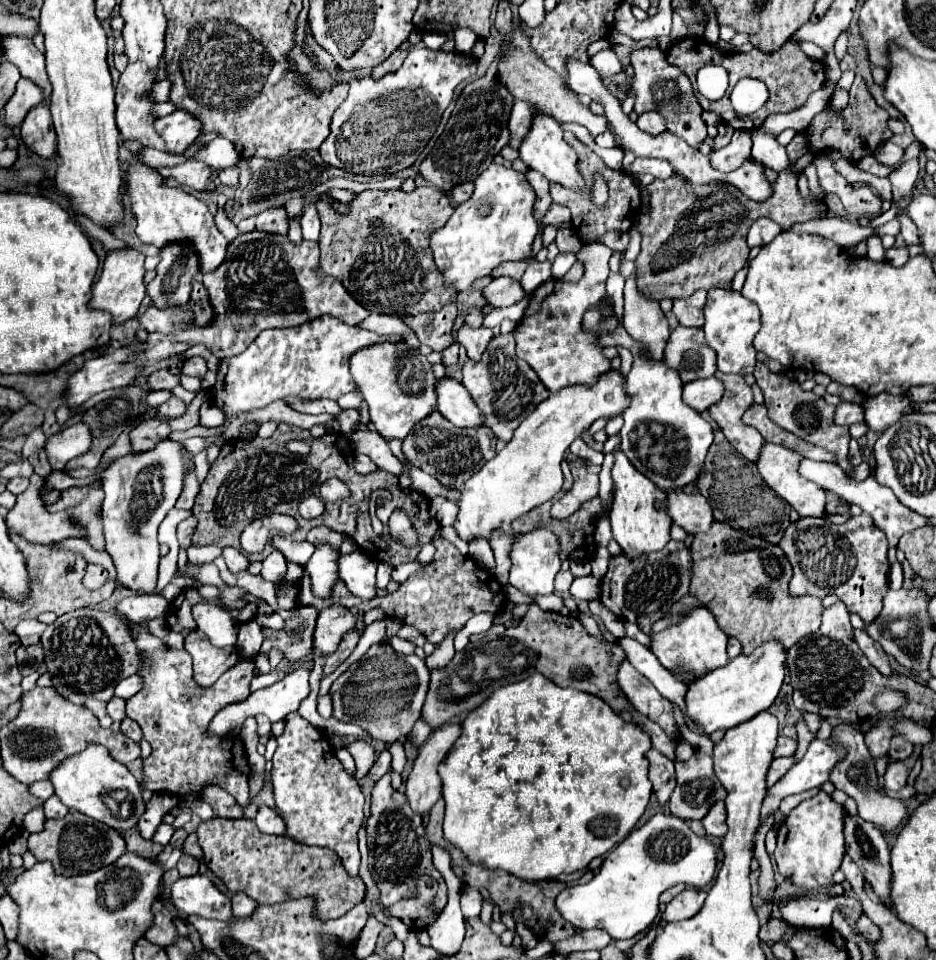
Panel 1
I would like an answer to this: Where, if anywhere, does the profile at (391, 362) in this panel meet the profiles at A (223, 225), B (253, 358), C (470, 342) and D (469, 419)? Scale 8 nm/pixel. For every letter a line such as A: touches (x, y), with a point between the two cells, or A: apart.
A: apart
B: touches (362, 349)
C: apart
D: touches (436, 395)

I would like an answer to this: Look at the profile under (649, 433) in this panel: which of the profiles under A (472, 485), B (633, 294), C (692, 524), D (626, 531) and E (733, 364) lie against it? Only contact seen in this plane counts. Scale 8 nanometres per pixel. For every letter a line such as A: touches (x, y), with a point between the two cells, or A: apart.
A: touches (627, 395)
B: touches (627, 331)
C: touches (672, 487)
D: touches (637, 469)
E: apart

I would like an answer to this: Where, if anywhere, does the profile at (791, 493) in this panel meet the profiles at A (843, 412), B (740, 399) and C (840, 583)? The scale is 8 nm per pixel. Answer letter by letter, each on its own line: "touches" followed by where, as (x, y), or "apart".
A: apart
B: touches (760, 453)
C: touches (813, 516)

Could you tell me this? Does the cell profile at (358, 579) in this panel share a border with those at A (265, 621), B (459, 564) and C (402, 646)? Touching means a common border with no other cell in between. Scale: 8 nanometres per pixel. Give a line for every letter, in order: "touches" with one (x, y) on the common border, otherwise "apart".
A: apart
B: touches (353, 593)
C: apart

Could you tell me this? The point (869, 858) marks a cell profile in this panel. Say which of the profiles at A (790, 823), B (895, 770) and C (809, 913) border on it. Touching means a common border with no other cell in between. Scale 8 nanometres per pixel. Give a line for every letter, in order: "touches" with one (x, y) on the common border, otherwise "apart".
A: touches (844, 834)
B: apart
C: apart

